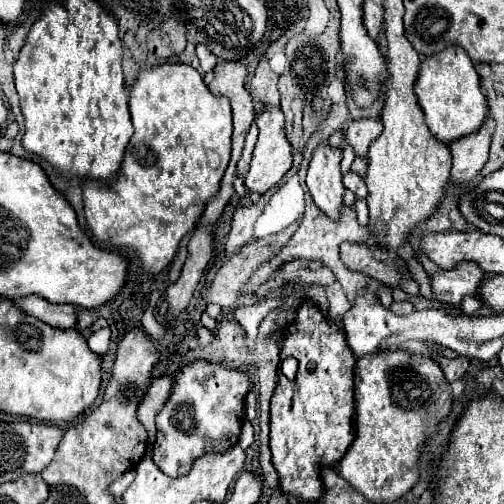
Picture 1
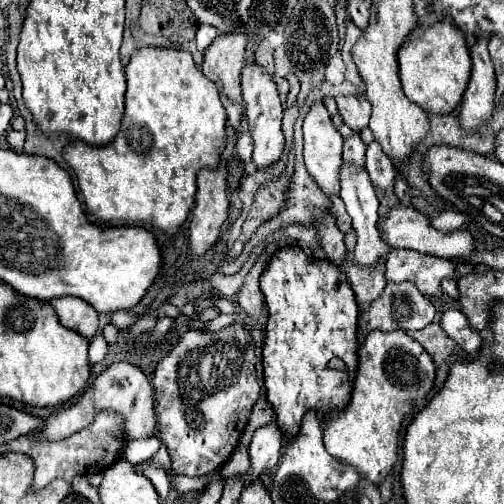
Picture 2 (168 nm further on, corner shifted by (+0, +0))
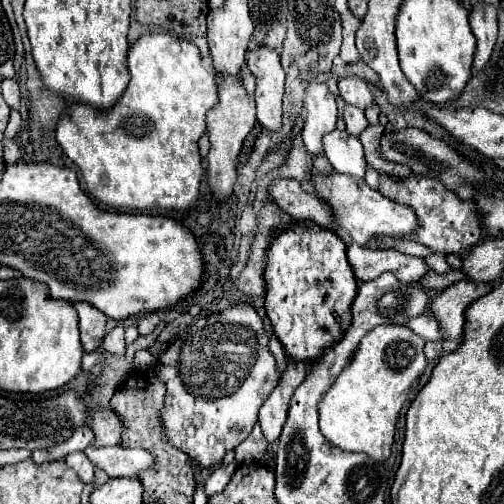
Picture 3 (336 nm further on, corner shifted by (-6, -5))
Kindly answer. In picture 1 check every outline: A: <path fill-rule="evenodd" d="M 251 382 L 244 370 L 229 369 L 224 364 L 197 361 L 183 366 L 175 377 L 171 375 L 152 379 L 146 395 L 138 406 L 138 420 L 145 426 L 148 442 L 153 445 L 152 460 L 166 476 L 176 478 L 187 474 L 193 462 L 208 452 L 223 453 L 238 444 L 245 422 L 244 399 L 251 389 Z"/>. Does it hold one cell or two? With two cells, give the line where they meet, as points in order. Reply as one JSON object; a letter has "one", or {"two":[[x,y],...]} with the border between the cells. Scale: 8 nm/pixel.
{"A":{"two":[[175,377],[169,397],[154,418],[156,426],[154,444]]}}

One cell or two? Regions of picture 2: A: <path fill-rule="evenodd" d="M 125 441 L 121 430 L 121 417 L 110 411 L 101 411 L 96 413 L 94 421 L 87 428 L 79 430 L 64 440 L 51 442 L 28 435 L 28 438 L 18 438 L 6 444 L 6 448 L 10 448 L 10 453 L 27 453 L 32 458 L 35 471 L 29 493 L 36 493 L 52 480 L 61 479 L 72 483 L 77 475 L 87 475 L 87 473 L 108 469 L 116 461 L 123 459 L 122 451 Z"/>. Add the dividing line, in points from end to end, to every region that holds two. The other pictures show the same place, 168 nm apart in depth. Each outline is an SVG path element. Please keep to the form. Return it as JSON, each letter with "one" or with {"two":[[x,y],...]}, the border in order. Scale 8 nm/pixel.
{"A":"one"}

